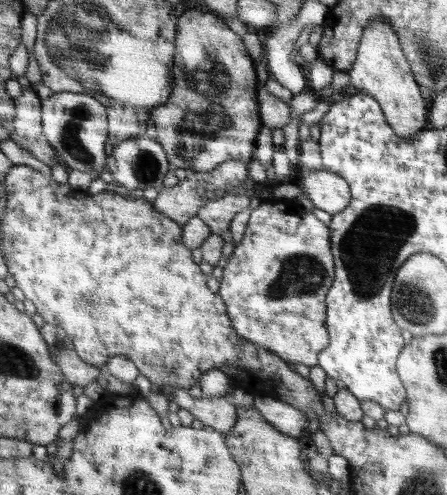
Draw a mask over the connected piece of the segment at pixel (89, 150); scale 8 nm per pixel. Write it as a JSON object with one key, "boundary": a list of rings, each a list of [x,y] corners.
{"boundary":[[[60,92],[46,98],[44,105],[44,135],[53,145],[60,163],[69,171],[104,171],[107,161],[104,146],[108,136],[108,120],[104,106],[92,96],[76,92]]]}

